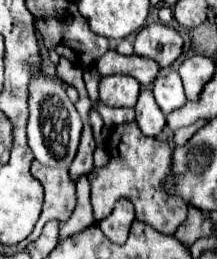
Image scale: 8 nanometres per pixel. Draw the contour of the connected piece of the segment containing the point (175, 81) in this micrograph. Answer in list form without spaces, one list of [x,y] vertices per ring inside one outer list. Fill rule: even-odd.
[[[174,70],[164,74],[164,76],[158,76],[152,92],[154,92],[156,104],[160,106],[160,110],[164,114],[170,114],[170,112],[174,112],[174,110],[178,110],[186,104],[186,96],[184,96],[184,90],[182,90],[180,76]]]

